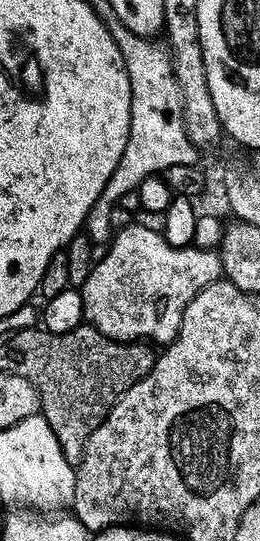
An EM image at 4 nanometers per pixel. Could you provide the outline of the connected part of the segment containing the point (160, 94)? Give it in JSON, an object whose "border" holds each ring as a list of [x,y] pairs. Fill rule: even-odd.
{"border":[[[112,20],[109,28],[125,59],[129,75],[131,126],[125,151],[121,155],[121,163],[117,163],[117,171],[113,171],[109,183],[105,183],[105,191],[101,191],[97,203],[93,203],[91,214],[87,216],[85,222],[85,233],[95,243],[97,241],[107,243],[112,240],[111,212],[126,193],[134,194],[147,177],[162,174],[169,167],[196,164],[200,160],[198,157],[201,157],[200,150],[192,145],[185,131],[181,91],[173,75],[170,52],[160,42],[159,46],[151,37],[138,37],[136,33],[126,29],[120,21]]]}

